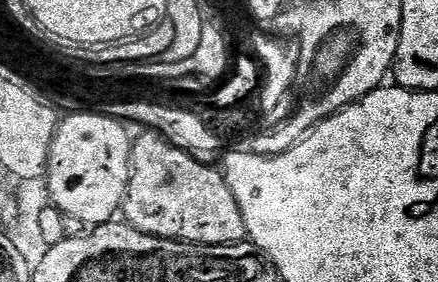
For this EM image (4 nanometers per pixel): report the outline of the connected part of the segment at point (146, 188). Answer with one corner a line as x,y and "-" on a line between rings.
143,132
140,134
143,135
141,135
140,138
136,137
131,147
131,179
127,185
127,195
123,197
121,207
121,214
126,222
133,228
137,228
141,232
152,234
158,238
172,238
178,242
192,242
198,246
233,246
236,242
244,241
244,239
247,238
245,220
241,216
241,208
237,204
237,200
233,196
229,184
223,179
222,173
220,173
215,166
206,166
197,160
193,160
184,150
177,149
175,146
172,146
167,139
159,137
159,135
154,132

